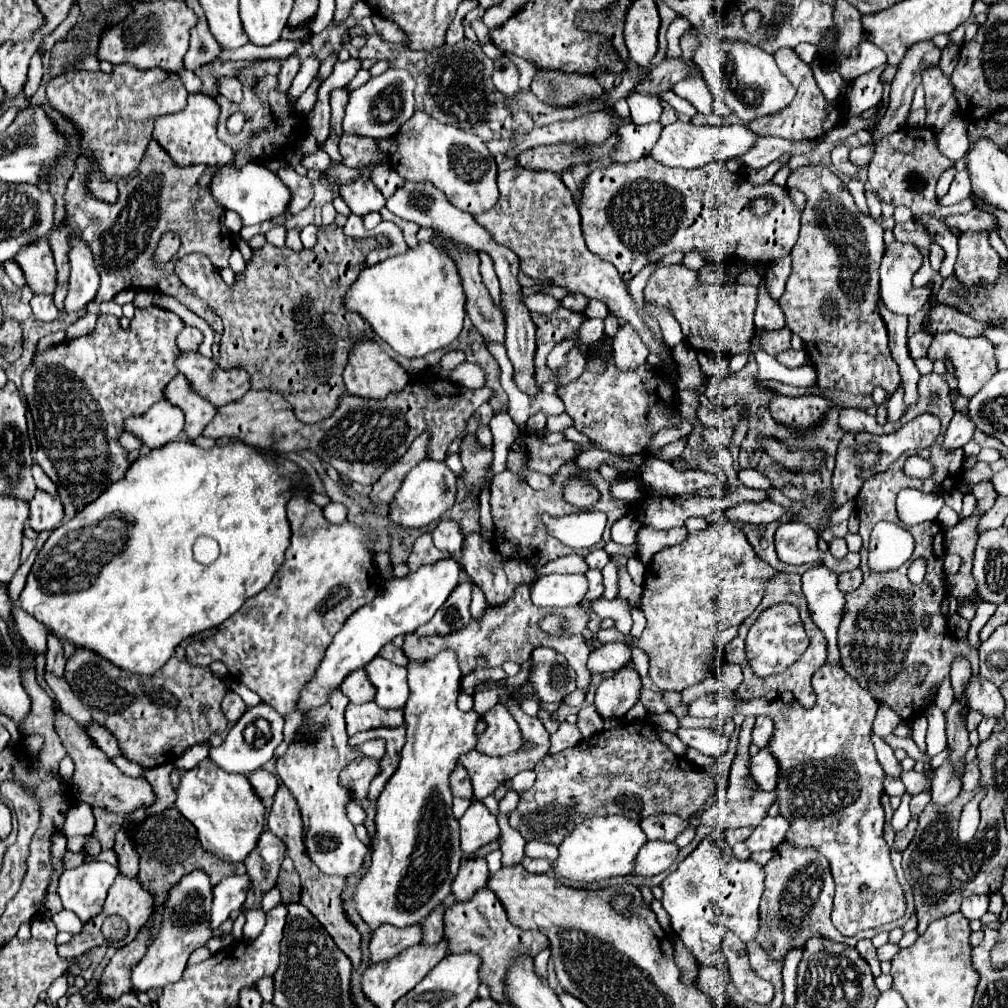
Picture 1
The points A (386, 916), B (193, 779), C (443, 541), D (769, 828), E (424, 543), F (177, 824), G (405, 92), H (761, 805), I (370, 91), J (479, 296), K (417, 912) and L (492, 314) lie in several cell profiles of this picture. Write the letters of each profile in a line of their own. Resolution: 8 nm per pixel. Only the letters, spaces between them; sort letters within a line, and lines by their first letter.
A K
B
C
D
E
F
G I
H
J L

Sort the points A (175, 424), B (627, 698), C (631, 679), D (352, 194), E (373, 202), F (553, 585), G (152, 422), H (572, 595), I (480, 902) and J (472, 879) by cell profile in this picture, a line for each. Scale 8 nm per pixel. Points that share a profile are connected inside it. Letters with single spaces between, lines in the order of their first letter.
A G
B C
D E
F H
I
J

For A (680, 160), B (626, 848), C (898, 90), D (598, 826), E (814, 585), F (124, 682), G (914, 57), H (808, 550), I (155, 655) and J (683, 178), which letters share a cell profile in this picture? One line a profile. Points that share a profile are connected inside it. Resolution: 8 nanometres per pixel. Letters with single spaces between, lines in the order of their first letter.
A
B D
C G
E
F
H
I
J

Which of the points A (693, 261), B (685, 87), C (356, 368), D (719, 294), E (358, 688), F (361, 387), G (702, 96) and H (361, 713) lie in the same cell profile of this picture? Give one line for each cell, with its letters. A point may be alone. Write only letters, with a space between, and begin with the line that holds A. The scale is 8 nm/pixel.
A
B G
C F
D
E
H

